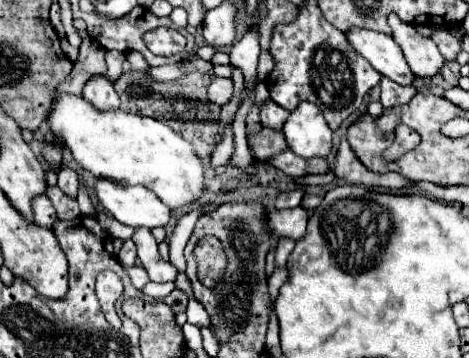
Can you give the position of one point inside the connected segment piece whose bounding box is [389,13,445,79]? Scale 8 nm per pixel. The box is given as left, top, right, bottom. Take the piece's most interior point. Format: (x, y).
(422, 54)

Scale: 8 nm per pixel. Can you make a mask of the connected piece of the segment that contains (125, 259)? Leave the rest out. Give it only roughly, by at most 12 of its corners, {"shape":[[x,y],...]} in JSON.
{"shape":[[125,241],[119,263],[133,267],[137,263],[137,251],[131,241]]}

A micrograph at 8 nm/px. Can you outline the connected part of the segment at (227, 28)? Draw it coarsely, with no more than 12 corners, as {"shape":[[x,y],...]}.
{"shape":[[223,1],[203,21],[209,45],[235,39],[233,3]]}

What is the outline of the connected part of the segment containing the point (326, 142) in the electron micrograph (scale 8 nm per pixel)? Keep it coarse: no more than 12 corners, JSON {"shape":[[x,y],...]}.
{"shape":[[309,101],[283,125],[289,149],[303,159],[325,159],[333,131]]}

